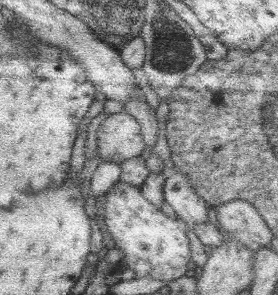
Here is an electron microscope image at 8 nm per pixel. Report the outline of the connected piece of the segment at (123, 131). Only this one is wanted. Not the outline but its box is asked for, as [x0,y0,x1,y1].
[97,112,144,163]

